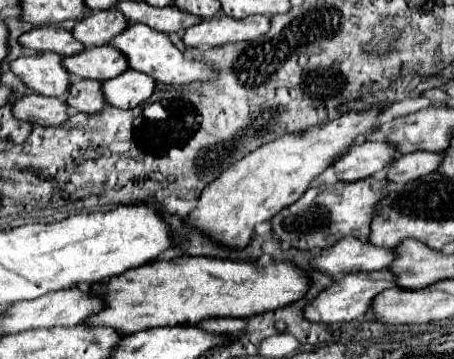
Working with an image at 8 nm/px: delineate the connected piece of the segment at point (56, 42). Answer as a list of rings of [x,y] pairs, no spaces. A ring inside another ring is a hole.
[[[43,25],[43,27],[33,27],[31,31],[23,33],[19,39],[19,45],[23,49],[31,51],[53,51],[59,55],[77,55],[85,47],[77,43],[71,35],[71,31],[55,25]]]

